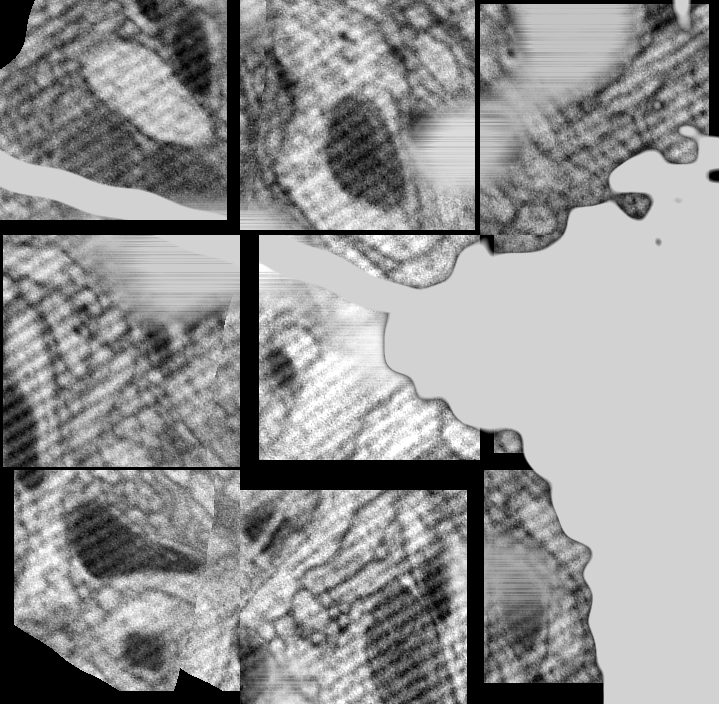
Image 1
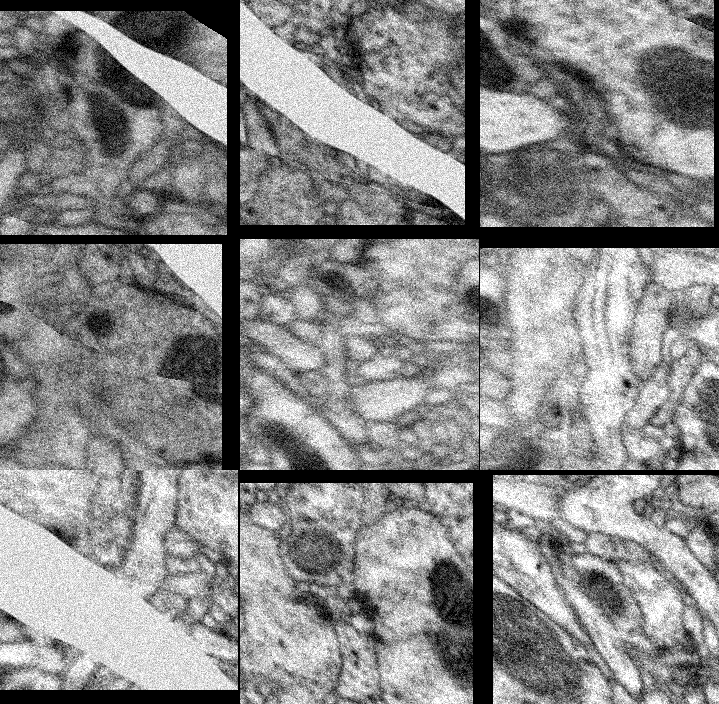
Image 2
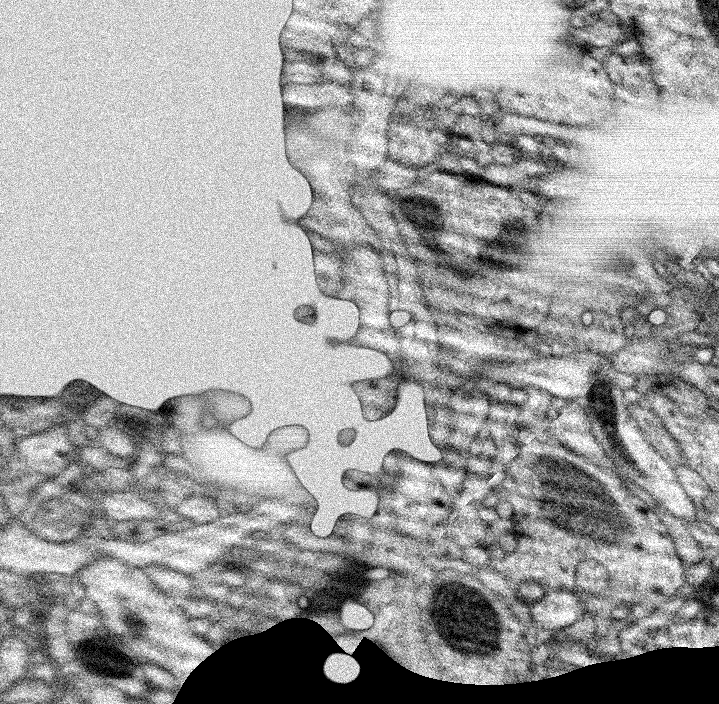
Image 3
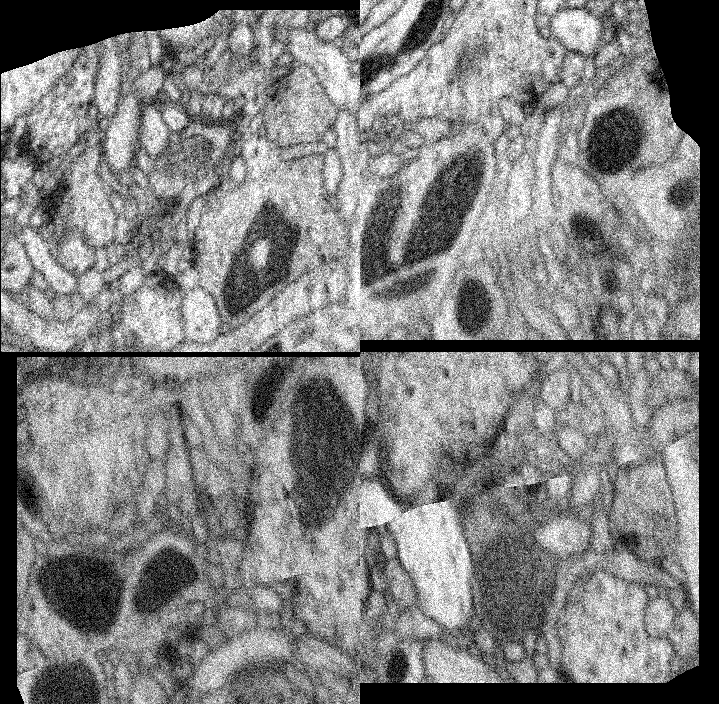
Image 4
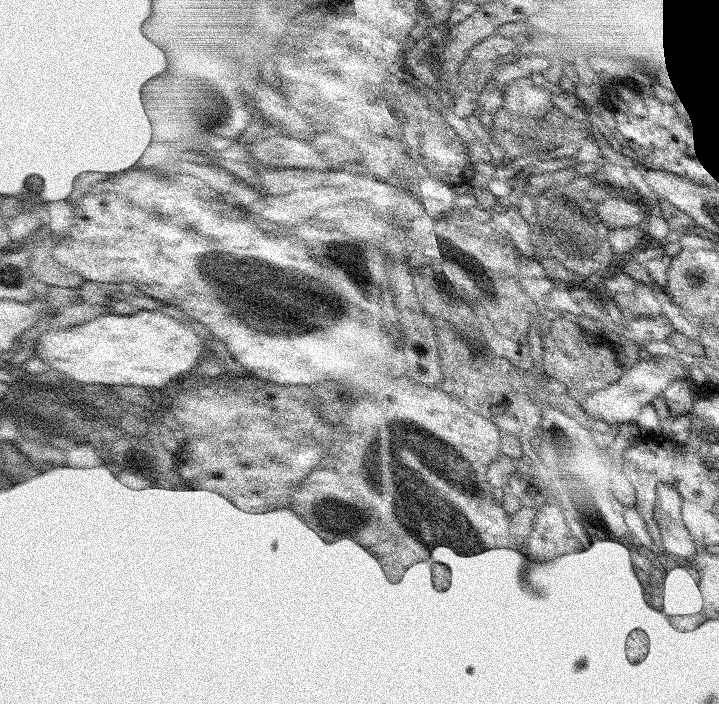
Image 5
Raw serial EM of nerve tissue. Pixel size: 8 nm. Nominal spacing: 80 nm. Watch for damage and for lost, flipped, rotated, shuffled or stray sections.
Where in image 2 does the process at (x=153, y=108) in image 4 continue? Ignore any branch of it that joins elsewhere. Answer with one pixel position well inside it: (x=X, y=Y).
(x=273, y=14)

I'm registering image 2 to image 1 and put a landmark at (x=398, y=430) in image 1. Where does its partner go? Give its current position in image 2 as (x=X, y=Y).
(x=605, y=296)

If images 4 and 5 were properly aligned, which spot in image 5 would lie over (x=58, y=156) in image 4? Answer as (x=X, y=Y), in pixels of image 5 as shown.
(x=616, y=117)

